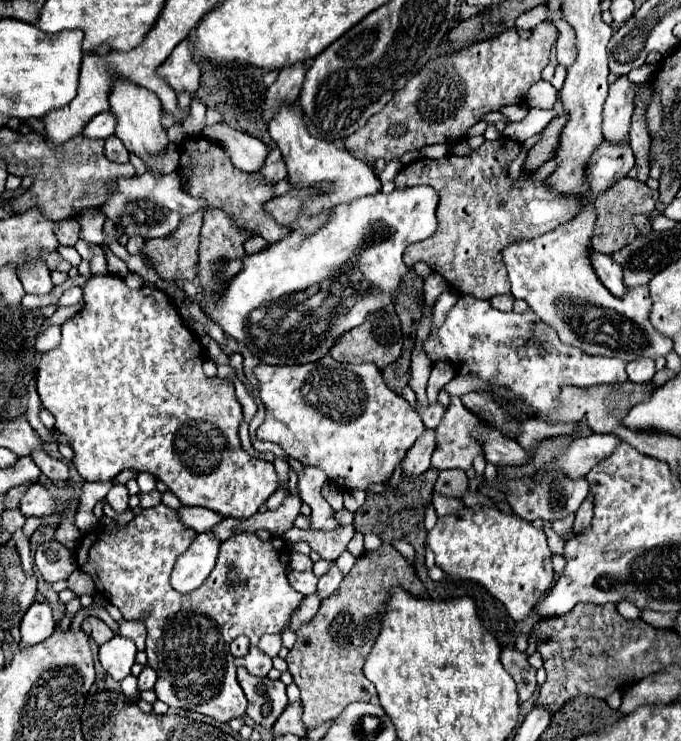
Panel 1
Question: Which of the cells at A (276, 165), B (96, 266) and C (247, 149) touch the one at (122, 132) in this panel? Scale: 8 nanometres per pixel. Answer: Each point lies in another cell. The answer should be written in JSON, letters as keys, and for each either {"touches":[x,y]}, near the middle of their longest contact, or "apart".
{"A":"apart","B":"apart","C":"apart"}

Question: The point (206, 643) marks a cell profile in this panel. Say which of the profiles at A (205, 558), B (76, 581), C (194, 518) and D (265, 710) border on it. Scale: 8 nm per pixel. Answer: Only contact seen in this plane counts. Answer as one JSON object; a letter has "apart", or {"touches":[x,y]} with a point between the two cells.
{"A":{"touches":[178,558]},"B":{"touches":[91,577]},"C":{"touches":[185,523]},"D":{"touches":[240,684]}}

